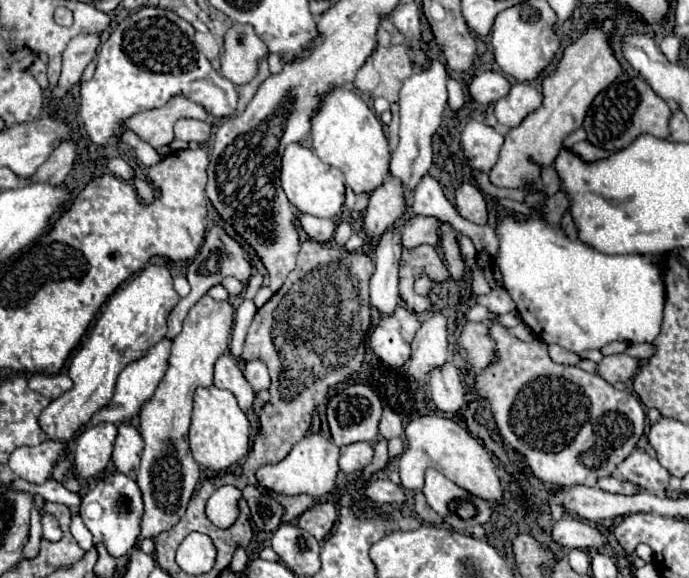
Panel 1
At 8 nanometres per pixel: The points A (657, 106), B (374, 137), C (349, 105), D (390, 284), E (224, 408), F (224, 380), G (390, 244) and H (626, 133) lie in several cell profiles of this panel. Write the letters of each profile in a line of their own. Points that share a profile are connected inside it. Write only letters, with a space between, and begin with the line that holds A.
A H
B C
D G
E
F

